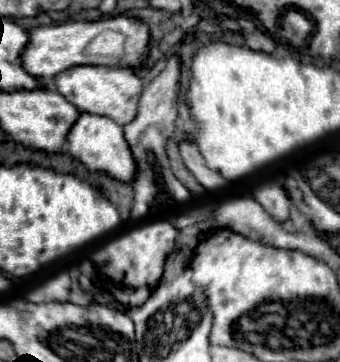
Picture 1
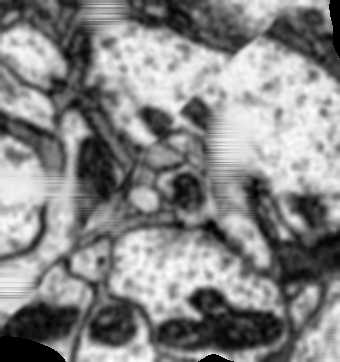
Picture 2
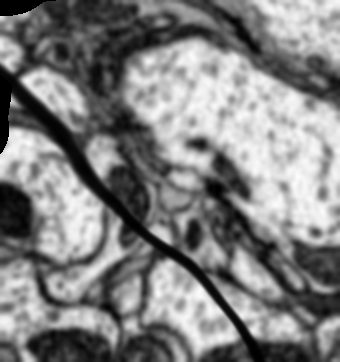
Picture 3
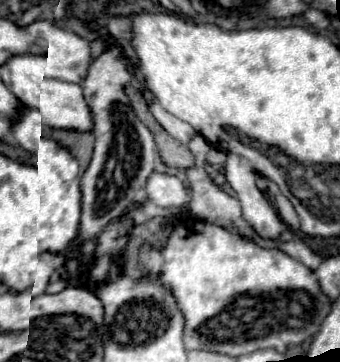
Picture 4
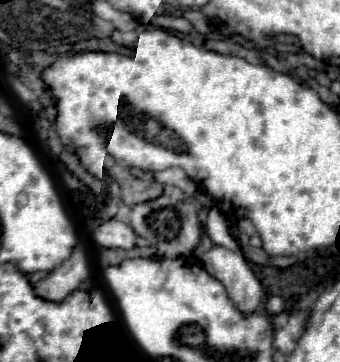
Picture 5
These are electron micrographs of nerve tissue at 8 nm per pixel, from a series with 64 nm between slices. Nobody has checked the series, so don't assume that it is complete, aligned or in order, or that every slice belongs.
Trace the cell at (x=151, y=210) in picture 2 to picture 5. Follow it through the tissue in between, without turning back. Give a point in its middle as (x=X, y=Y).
(x=114, y=234)

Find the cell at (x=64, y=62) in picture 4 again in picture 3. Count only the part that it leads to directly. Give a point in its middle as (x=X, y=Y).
(x=54, y=97)

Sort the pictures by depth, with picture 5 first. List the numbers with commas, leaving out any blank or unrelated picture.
5, 2, 3, 4, 1

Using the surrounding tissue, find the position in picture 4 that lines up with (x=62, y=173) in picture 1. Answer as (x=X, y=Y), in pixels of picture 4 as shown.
(x=18, y=163)

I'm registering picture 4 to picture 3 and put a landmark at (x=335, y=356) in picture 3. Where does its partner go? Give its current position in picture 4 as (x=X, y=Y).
(x=335, y=300)

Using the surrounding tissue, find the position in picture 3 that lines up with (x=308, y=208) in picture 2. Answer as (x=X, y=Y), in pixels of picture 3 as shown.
(x=324, y=263)

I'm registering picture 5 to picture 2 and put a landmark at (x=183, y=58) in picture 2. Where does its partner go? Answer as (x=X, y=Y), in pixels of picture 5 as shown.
(x=182, y=64)

